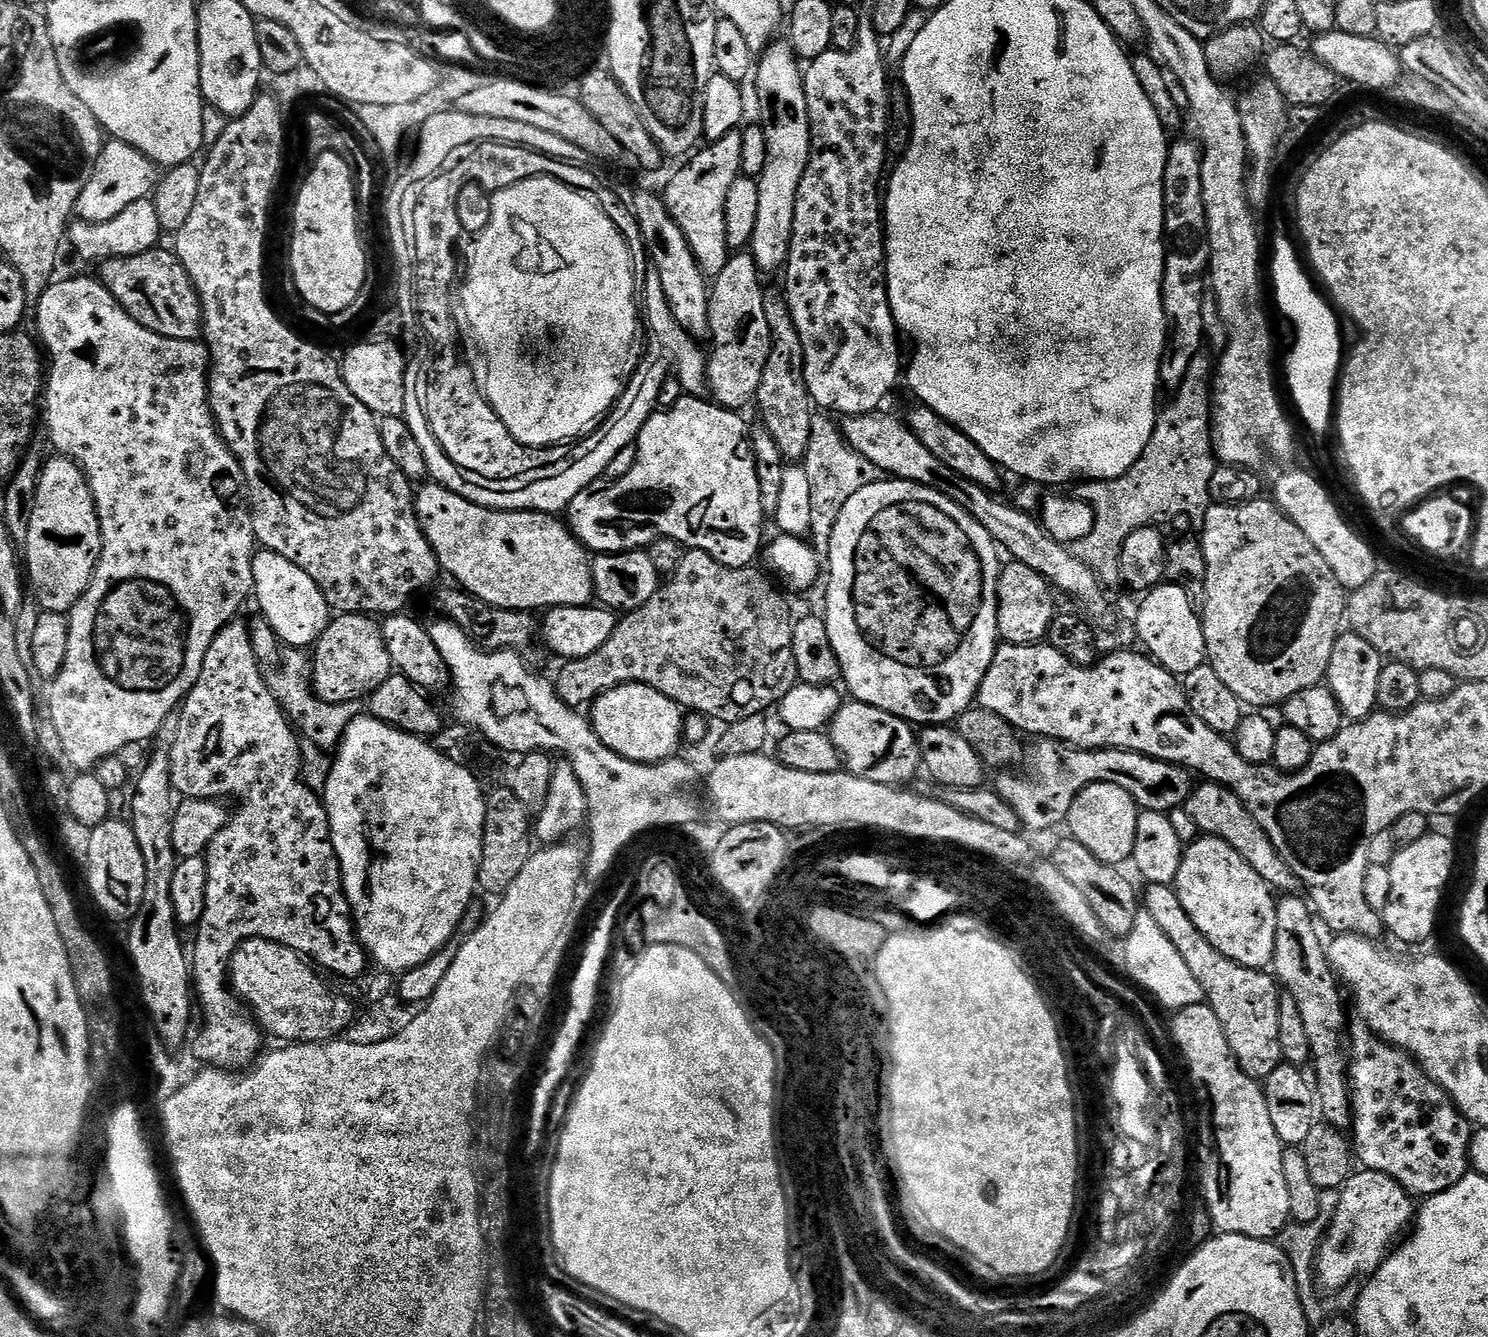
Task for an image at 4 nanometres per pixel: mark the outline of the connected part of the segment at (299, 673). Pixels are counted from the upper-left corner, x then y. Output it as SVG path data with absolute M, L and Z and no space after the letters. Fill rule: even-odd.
M287 649L281 660L281 672L272 674L270 672L267 675L268 687L276 694L276 700L293 729L306 742L308 740L322 750L333 751L339 745L346 726L356 715L359 715L359 705L354 702L351 704L330 704L317 698L311 689L311 659L303 649Z

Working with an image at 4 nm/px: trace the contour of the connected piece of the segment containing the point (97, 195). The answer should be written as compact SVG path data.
M109 139L101 148L100 157L92 167L92 173L88 176L84 189L76 200L75 215L85 220L87 224L97 224L114 218L114 214L126 210L130 202L145 199L153 191L157 179L157 165L126 142Z

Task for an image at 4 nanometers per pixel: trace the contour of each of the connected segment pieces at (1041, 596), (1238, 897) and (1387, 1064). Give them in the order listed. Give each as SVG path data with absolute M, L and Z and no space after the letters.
M1008 562L1000 569L1000 577L996 579L996 631L999 639L1005 644L1038 644L1048 635L1048 627L1058 614L1058 607L1052 601L1053 589L1048 579L1038 570L1030 570L1030 566Z
M1201 835L1185 847L1184 855L1180 857L1178 874L1174 881L1176 897L1182 904L1182 910L1190 918L1190 922L1200 931L1206 940L1220 956L1233 960L1247 968L1267 969L1272 962L1272 947L1276 933L1276 913L1274 911L1274 892L1268 883L1254 870L1240 854L1226 842L1216 836Z
M1356 1026L1356 1029L1352 1032L1352 1060L1350 1056L1350 1063L1347 1065L1346 1068L1346 1075L1348 1077L1348 1083L1350 1085L1350 1103L1352 1105L1352 1122L1350 1125L1350 1133L1352 1132L1352 1136L1350 1135L1350 1148L1351 1151L1354 1153L1355 1159L1358 1161L1359 1167L1361 1169L1367 1170L1369 1172L1385 1172L1387 1176L1389 1176L1394 1182L1398 1182L1400 1185L1403 1186L1405 1192L1408 1193L1409 1196L1413 1198L1427 1198L1429 1196L1433 1196L1434 1194L1438 1194L1442 1190L1446 1190L1451 1186L1451 1184L1457 1184L1464 1175L1469 1171L1469 1155L1468 1155L1468 1145L1470 1143L1470 1124L1469 1121L1465 1120L1463 1116L1460 1115L1459 1112L1456 1110L1455 1104L1453 1104L1452 1100L1446 1095L1442 1088L1435 1081L1429 1079L1427 1075L1424 1074L1423 1071L1419 1068L1419 1065L1412 1059L1411 1056L1408 1055L1407 1052L1393 1048L1390 1044L1385 1044L1383 1040L1380 1039L1379 1036L1372 1035L1371 1032L1368 1031L1367 1028L1363 1026Z

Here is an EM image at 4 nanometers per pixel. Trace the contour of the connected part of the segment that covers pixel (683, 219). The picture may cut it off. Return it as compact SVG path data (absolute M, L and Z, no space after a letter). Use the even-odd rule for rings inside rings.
M735 131L726 134L726 138L718 138L704 146L708 148L701 147L691 159L684 162L689 164L682 165L673 174L672 181L662 191L668 213L684 235L697 266L708 278L715 278L720 273L730 255L724 225L724 196L729 186L742 175L742 142L741 133Z

